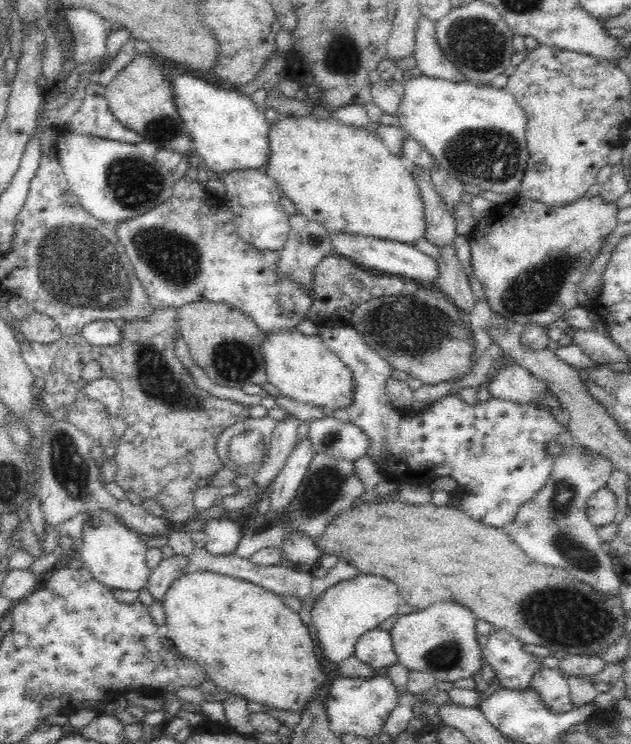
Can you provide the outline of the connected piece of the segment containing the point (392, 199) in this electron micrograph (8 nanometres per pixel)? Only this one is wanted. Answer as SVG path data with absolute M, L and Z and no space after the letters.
M290 114L286 116L280 115L276 124L270 124L268 137L270 137L270 159L268 167L264 168L264 172L269 178L276 182L280 192L294 202L296 209L298 209L297 213L306 216L308 220L320 222L329 234L346 233L364 235L366 237L389 239L410 245L413 245L413 243L420 240L420 238L426 237L426 219L424 219L425 207L419 187L415 182L415 176L411 174L411 170L406 161L398 155L392 155L388 147L384 146L381 138L375 132L369 132L365 127L332 122L332 120L316 120L314 116L294 118L294 115Z

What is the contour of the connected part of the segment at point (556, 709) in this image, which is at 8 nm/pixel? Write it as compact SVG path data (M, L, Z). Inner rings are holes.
M539 669L532 678L531 688L554 713L564 714L573 708L567 678L558 669Z

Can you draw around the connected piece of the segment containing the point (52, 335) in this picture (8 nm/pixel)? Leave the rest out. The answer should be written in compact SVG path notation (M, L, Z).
M32 310L18 322L18 329L26 340L42 344L56 342L62 336L52 317Z

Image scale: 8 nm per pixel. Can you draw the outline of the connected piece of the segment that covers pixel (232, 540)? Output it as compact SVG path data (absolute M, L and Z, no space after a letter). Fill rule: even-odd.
M226 516L206 522L203 531L207 536L205 549L215 555L234 555L234 550L242 538L242 525Z

